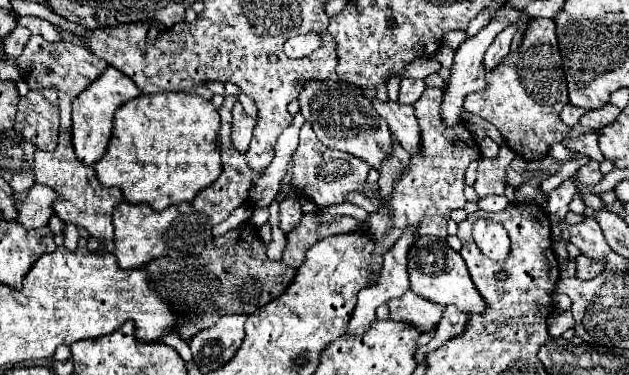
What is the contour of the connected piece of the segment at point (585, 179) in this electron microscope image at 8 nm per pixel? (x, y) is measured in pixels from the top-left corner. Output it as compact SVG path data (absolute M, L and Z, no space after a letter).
M588 161L586 165L582 165L578 169L578 179L584 185L596 185L598 181L602 181L602 173L600 173L600 163L598 161Z

